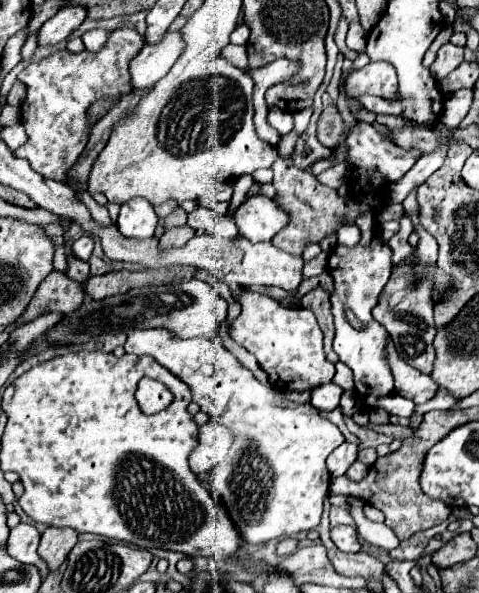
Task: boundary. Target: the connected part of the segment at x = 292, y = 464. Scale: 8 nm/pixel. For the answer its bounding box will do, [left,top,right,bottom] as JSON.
[125,329,341,545]

